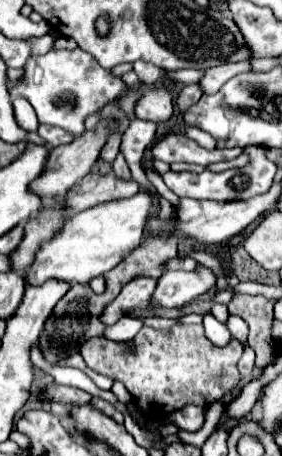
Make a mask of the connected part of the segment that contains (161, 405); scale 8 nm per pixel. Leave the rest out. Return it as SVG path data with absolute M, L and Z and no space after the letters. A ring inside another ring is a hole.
M181 324L173 326L167 332L145 326L135 338L135 350L131 350L129 356L127 350L121 350L121 342L113 342L101 336L83 342L81 356L85 364L97 374L123 382L139 410L149 418L157 418L157 414L171 414L185 404L197 404L207 408L209 404L221 400L227 392L237 388L241 382L241 378L219 378L225 372L235 372L237 360L243 354L243 344L235 338L227 346L217 348L207 340L201 324ZM153 382L157 382L159 386L139 386Z

